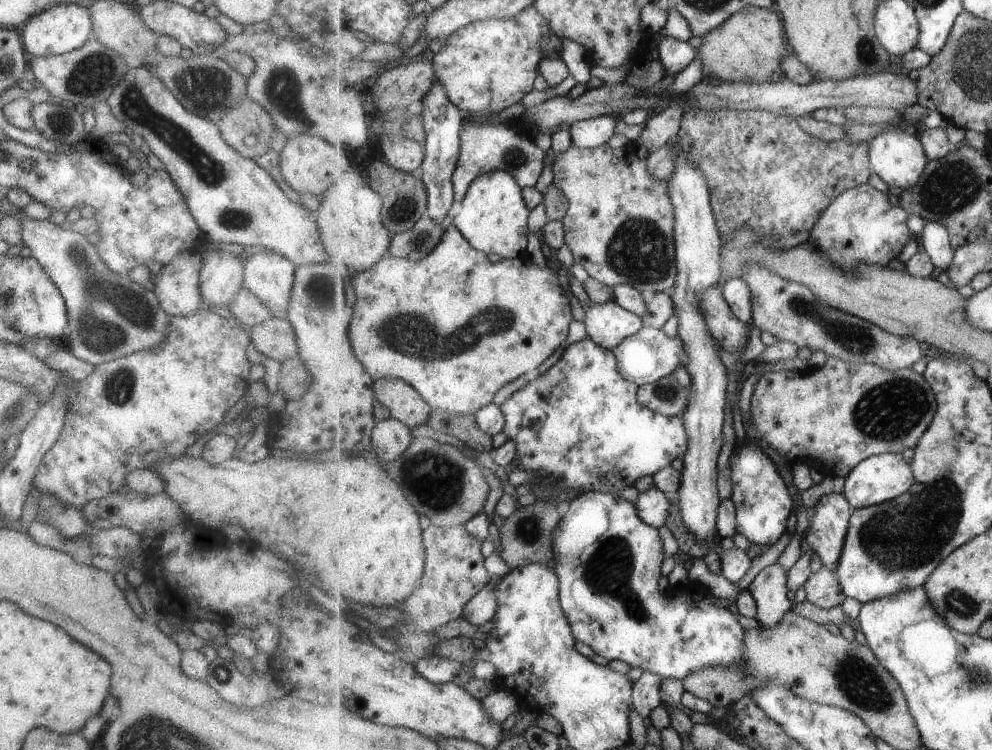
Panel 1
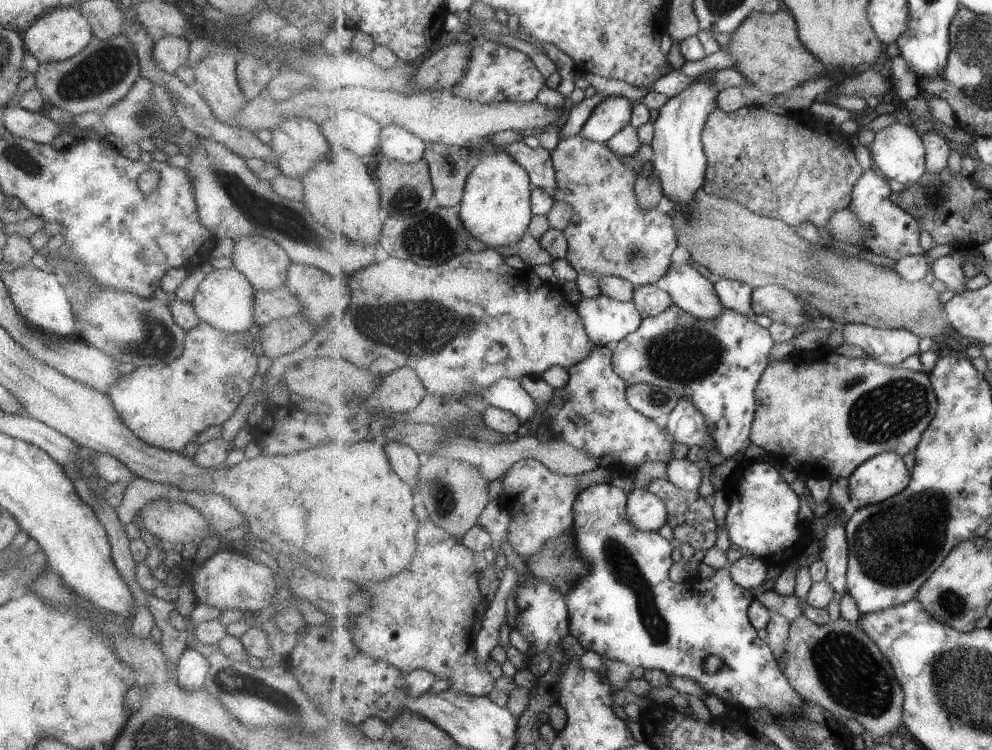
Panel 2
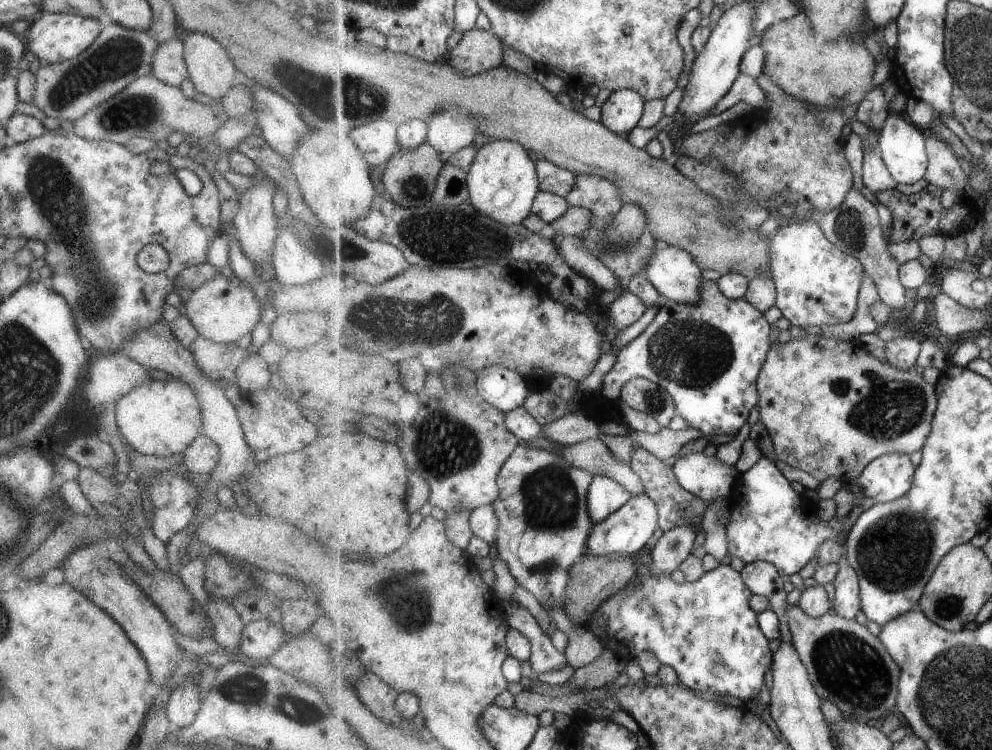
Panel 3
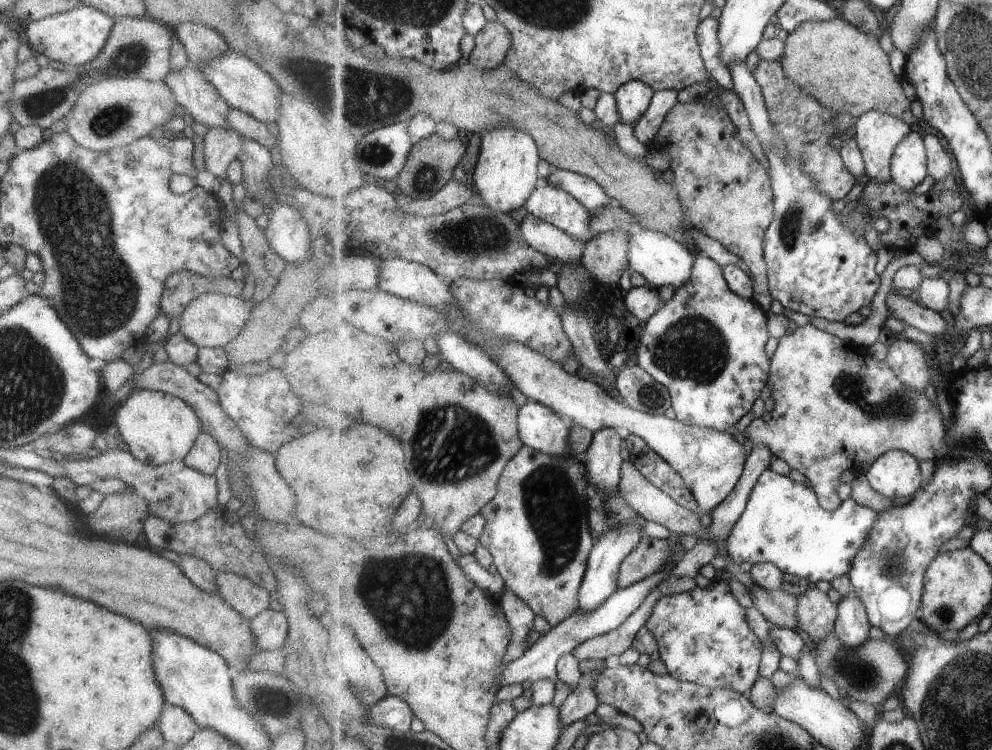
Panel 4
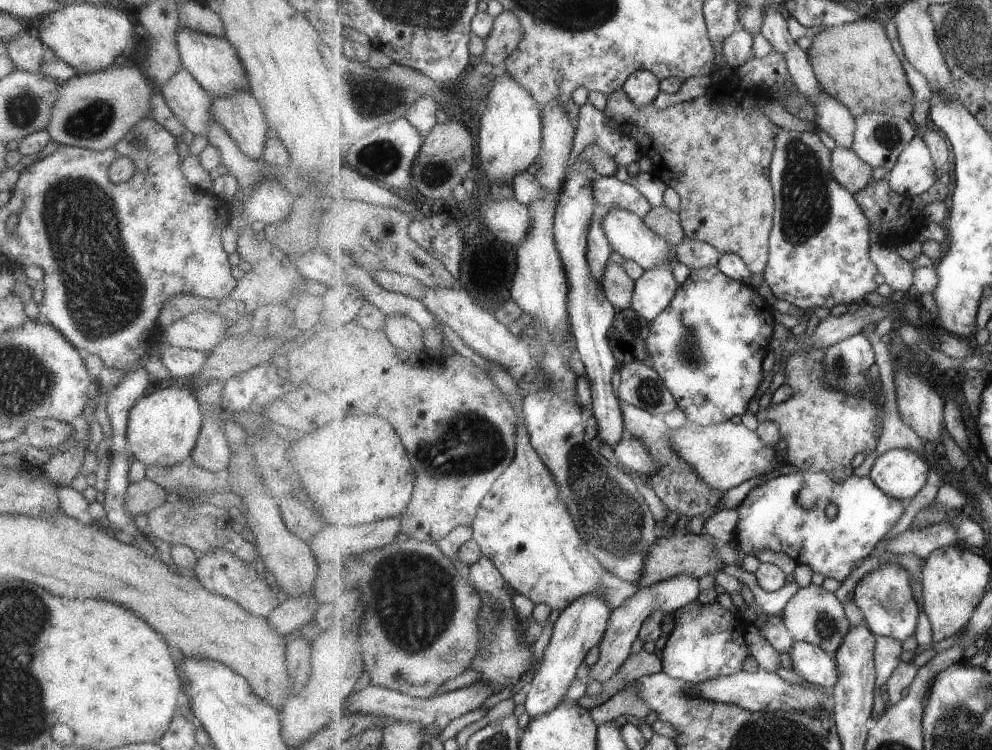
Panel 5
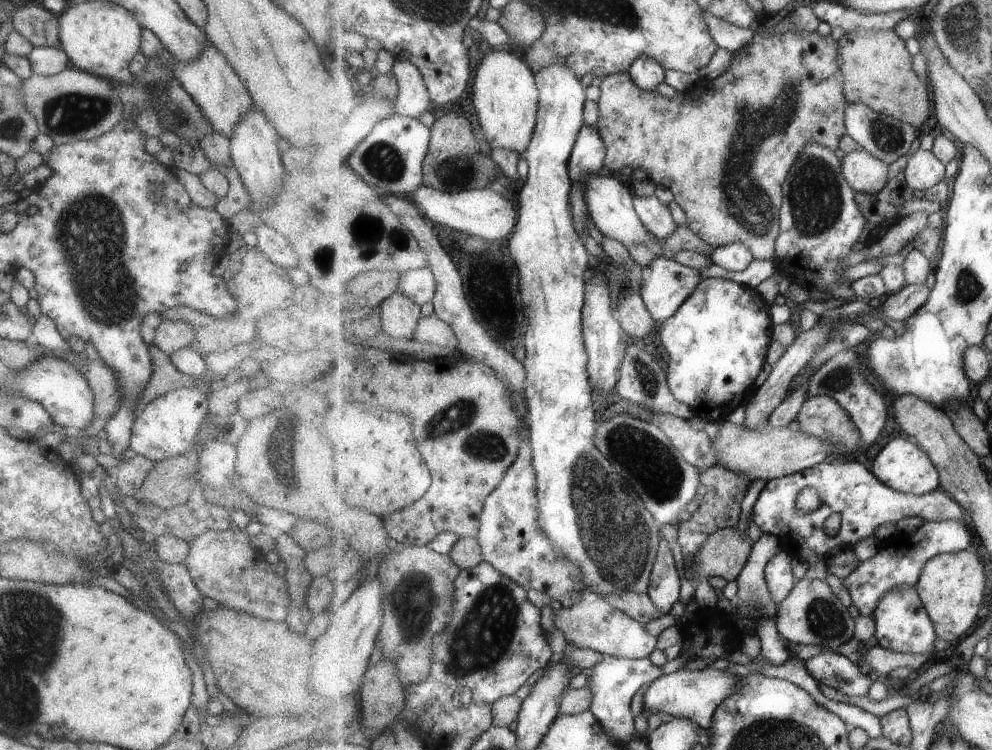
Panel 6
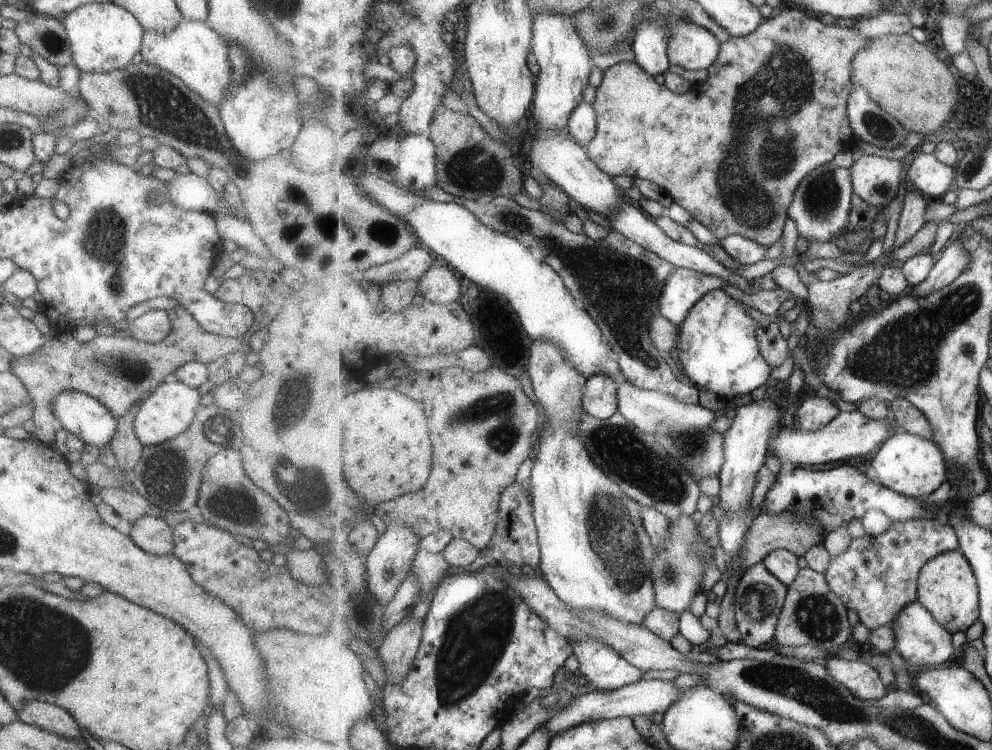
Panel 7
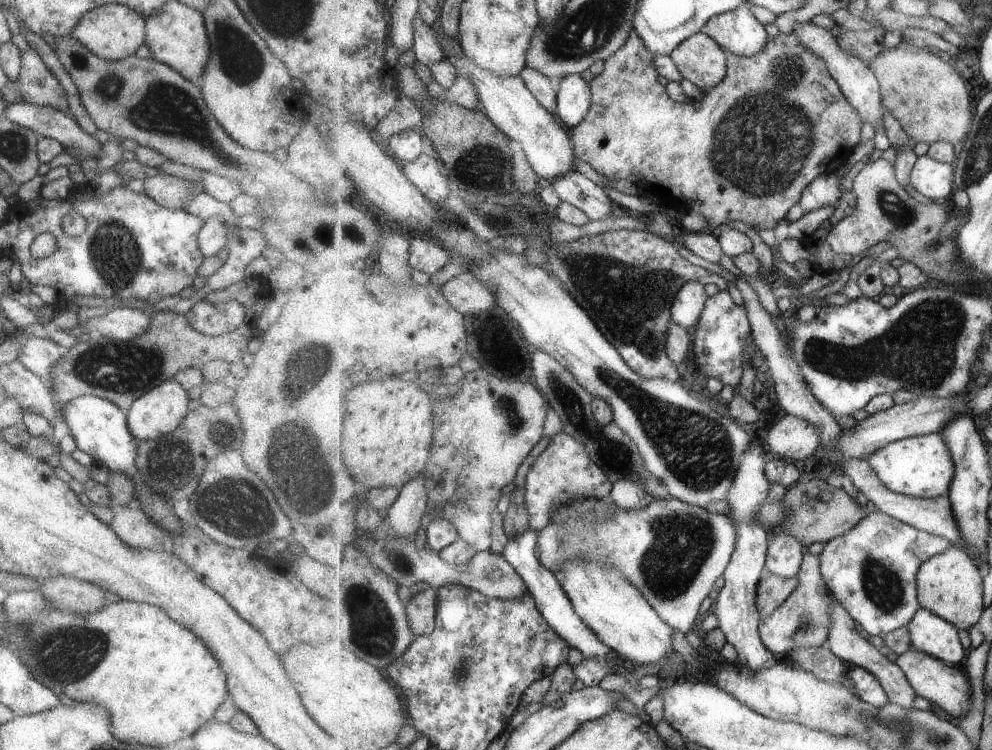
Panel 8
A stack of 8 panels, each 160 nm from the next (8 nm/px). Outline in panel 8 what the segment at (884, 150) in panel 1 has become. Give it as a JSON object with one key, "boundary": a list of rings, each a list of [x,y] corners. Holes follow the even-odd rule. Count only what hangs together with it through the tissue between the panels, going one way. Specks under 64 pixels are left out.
{"boundary":[[[927,154],[918,158],[911,174],[912,187],[931,201],[950,201],[954,181],[955,165],[938,162]]]}

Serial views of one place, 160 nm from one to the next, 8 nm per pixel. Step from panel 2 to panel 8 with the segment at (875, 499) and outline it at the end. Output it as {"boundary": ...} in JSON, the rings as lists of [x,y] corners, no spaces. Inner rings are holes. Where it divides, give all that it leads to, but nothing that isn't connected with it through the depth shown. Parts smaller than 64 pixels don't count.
{"boundary":[[[940,433],[891,442],[888,446],[879,448],[871,456],[867,456],[866,461],[871,464],[871,468],[877,472],[879,480],[889,490],[893,490],[897,494],[921,499],[948,495],[951,492],[951,484],[957,476],[955,458],[951,454],[951,448],[947,446],[947,440]]]}

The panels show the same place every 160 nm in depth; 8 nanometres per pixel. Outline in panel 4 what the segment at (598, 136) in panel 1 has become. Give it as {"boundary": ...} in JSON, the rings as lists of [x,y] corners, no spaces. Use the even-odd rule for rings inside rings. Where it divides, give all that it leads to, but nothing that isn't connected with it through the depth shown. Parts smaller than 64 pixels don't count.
{"boundary":[[[631,81],[614,94],[621,122],[638,122],[651,106],[655,90],[643,81]]]}

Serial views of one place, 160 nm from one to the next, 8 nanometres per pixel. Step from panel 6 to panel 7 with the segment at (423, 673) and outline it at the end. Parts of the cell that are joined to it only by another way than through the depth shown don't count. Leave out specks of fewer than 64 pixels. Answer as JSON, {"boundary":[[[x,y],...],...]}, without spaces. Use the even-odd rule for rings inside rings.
{"boundary":[[[427,550],[418,551],[412,572],[417,574],[419,582],[423,584],[419,600],[434,599],[442,581],[447,577],[449,568],[451,568],[450,563],[442,553],[433,553]]]}

